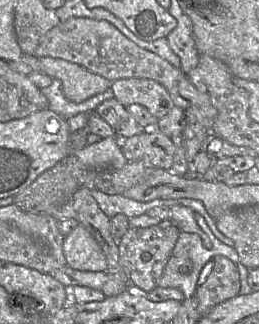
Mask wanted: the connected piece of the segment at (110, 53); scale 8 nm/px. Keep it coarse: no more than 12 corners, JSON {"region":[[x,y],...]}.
{"region":[[61,21],[35,56],[112,82],[153,79],[186,122],[212,130],[217,110],[181,68],[108,21]]}

